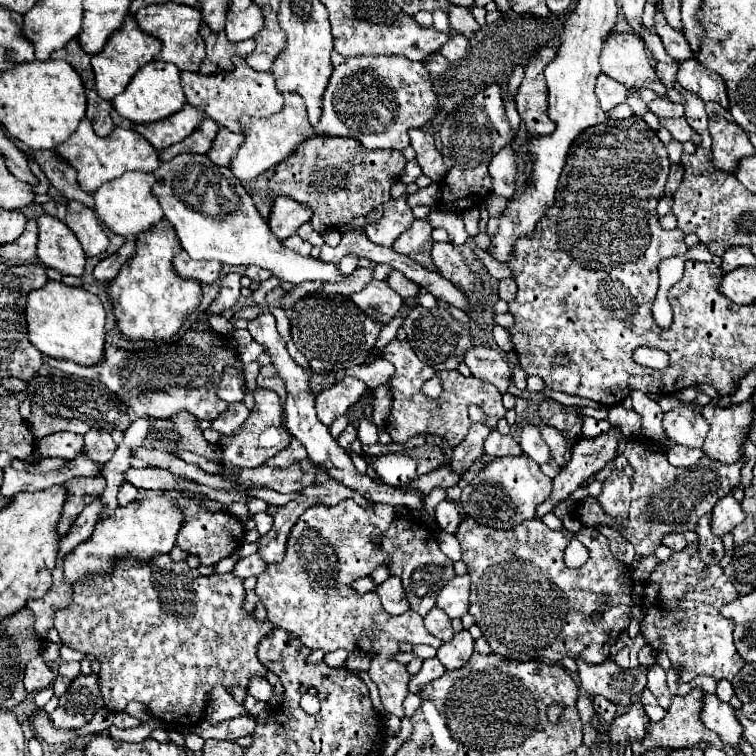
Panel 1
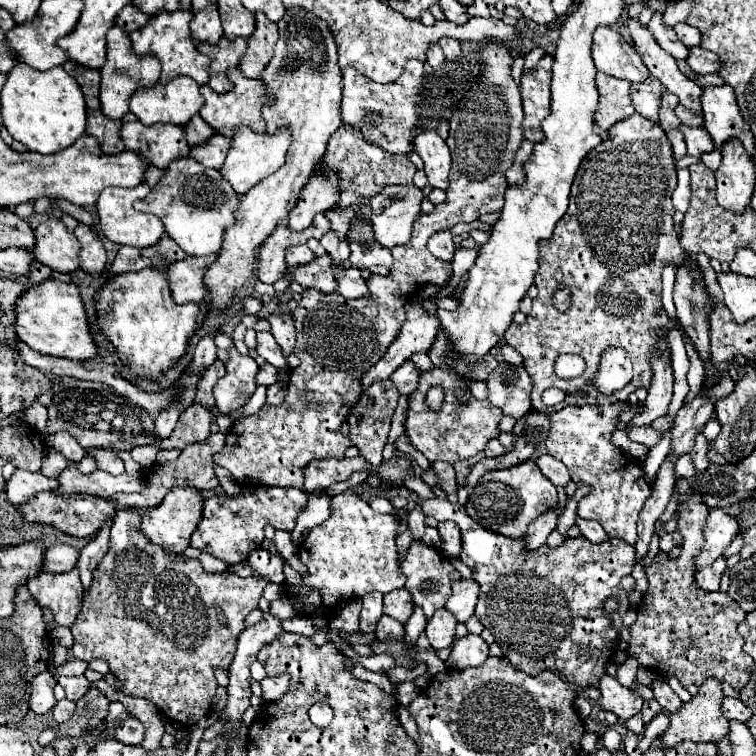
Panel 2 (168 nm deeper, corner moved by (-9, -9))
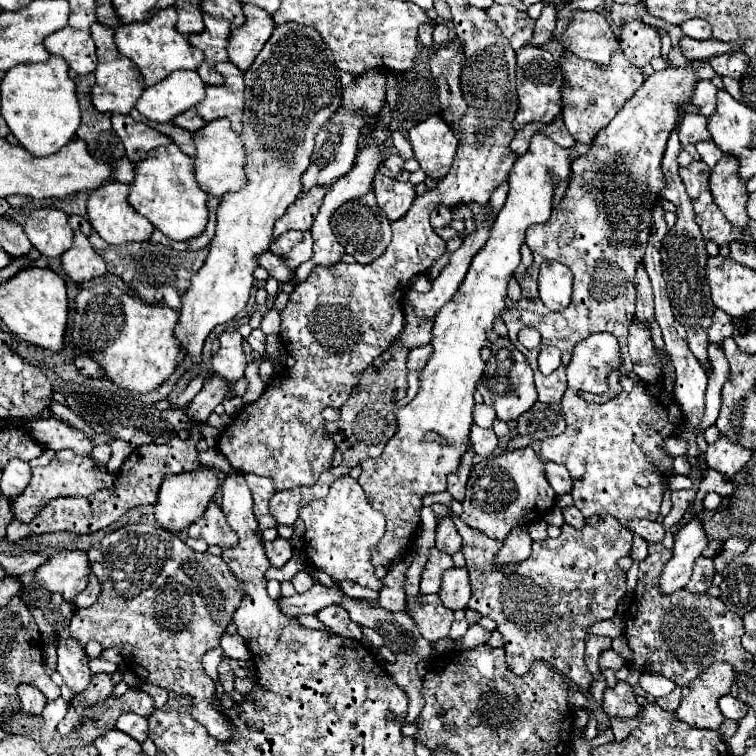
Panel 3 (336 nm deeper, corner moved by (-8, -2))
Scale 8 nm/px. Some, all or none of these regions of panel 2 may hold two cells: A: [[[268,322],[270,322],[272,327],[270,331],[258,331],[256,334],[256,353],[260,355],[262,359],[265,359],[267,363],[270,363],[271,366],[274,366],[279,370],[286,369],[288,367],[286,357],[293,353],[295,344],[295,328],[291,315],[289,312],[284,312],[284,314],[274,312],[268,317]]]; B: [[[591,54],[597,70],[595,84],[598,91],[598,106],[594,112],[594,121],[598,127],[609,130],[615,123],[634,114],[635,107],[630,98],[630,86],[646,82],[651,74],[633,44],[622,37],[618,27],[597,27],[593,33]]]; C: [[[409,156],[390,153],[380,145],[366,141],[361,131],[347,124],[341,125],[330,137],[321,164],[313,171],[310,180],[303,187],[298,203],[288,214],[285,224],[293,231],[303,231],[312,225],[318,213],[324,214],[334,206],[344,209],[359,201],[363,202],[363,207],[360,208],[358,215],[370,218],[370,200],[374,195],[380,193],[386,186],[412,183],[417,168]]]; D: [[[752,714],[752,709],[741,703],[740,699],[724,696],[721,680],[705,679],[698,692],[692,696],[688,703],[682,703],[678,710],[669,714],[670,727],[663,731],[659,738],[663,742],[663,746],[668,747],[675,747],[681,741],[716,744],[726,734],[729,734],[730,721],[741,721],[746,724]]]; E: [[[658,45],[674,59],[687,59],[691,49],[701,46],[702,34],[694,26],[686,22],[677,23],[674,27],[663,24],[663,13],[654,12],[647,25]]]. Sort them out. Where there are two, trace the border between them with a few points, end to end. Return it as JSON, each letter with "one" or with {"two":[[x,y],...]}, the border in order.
{"A":{"two":[[270,330],[275,343],[286,356]]},"B":{"two":[[597,71],[599,70],[618,78],[624,78],[633,83]]},"C":{"two":[[320,165],[327,166],[338,178],[339,200],[336,203],[337,205]]},"D":{"two":[[725,697],[722,700],[720,709],[723,717],[728,722]]},"E":{"two":[[673,28],[677,37],[687,47],[691,48]]}}

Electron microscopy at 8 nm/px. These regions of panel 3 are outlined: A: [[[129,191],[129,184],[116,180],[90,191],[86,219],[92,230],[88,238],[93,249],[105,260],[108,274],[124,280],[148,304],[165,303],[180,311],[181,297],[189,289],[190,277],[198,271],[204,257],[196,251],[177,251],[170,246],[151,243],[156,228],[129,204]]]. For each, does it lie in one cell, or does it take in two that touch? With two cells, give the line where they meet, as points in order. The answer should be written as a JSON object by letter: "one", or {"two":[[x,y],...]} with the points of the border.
{"A":{"two":[[92,229],[106,242],[113,244],[122,244],[128,241],[149,241]]}}

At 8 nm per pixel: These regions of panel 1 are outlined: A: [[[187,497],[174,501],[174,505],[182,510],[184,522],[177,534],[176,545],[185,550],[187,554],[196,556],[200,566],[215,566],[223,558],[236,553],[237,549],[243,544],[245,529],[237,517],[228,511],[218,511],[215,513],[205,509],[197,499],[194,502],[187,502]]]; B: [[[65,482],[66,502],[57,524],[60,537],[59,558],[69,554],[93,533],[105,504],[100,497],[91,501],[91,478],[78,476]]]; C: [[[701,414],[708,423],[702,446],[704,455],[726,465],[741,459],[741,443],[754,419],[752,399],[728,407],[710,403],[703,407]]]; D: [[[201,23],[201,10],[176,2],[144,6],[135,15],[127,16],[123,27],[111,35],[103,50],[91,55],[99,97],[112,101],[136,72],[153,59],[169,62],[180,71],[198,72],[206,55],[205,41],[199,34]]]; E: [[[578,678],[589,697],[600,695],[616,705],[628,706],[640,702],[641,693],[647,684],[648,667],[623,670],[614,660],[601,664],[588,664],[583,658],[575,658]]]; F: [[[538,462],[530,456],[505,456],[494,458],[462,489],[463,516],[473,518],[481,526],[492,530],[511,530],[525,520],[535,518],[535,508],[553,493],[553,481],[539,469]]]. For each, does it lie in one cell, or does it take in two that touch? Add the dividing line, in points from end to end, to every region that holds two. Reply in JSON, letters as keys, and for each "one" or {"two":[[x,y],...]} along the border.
{"A":"one","B":{"two":[[91,501],[78,514],[66,534],[60,538]]},"C":"one","D":{"two":[[135,15],[137,24],[160,40],[161,48],[154,55],[154,59]]},"E":"one","F":"one"}

